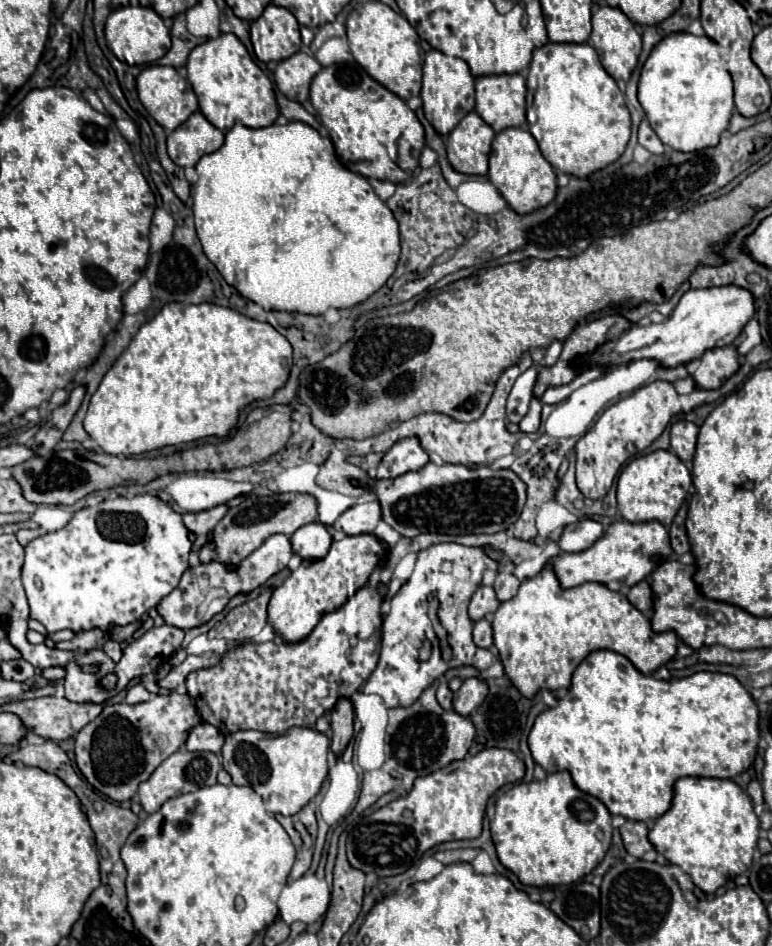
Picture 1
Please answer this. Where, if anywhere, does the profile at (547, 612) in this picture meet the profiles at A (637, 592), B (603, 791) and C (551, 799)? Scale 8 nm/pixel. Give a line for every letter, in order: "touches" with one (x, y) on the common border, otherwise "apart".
A: touches (636, 607)
B: touches (614, 652)
C: apart

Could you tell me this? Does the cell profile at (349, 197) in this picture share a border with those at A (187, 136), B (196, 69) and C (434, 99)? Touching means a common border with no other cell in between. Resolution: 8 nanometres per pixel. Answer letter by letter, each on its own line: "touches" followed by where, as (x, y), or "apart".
A: touches (211, 152)
B: touches (249, 126)
C: apart

